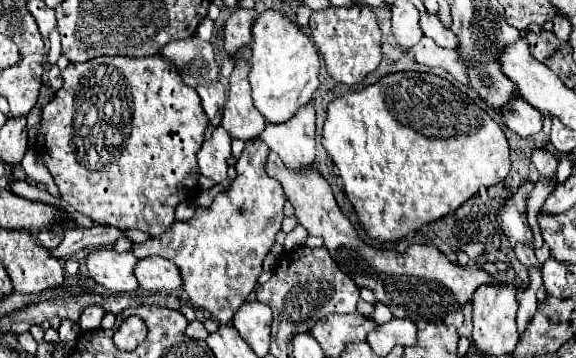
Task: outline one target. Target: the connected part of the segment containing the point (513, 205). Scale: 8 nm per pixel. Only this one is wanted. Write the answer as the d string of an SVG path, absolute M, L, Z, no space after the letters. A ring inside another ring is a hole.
M530 181L522 183L520 189L516 191L516 195L510 201L506 201L506 205L498 213L498 225L504 231L504 235L508 237L512 247L518 245L518 243L532 245L532 241L534 241L528 219L524 217L526 215L526 205L520 205L520 201L526 201L530 191L532 191L532 183Z

